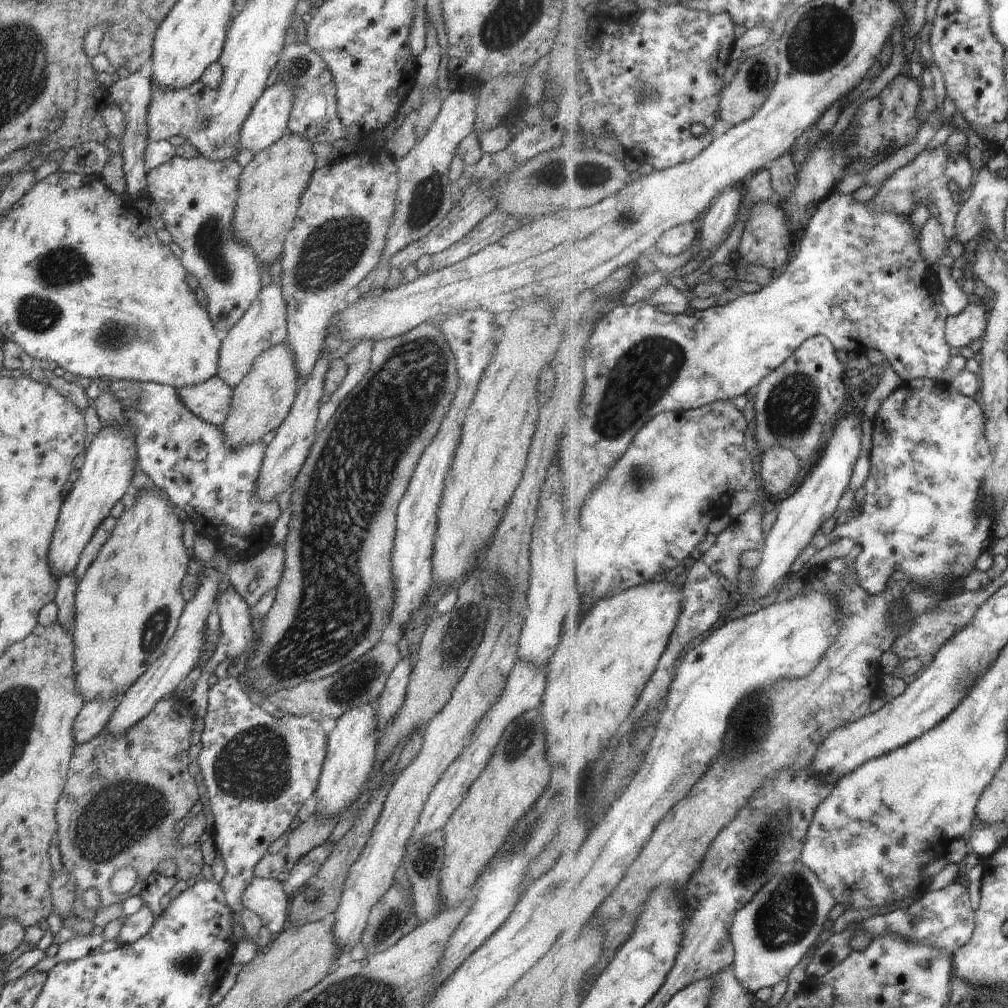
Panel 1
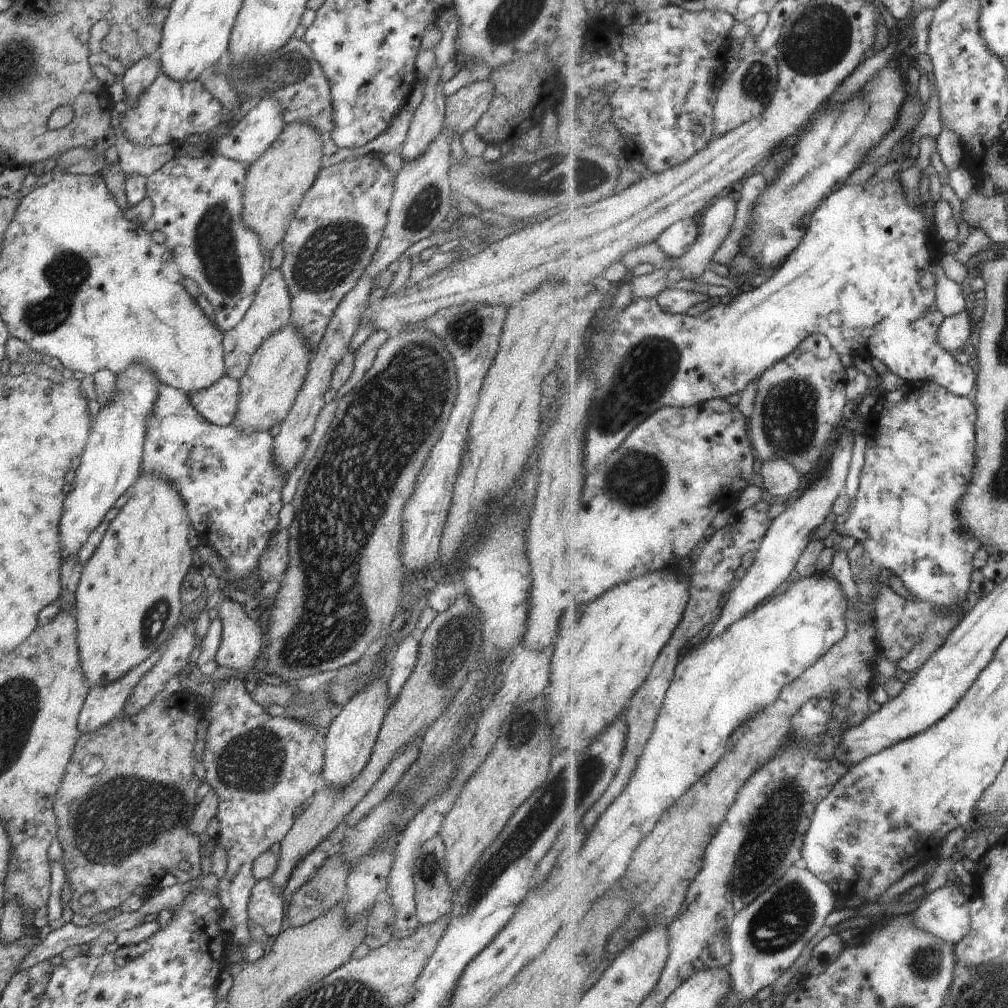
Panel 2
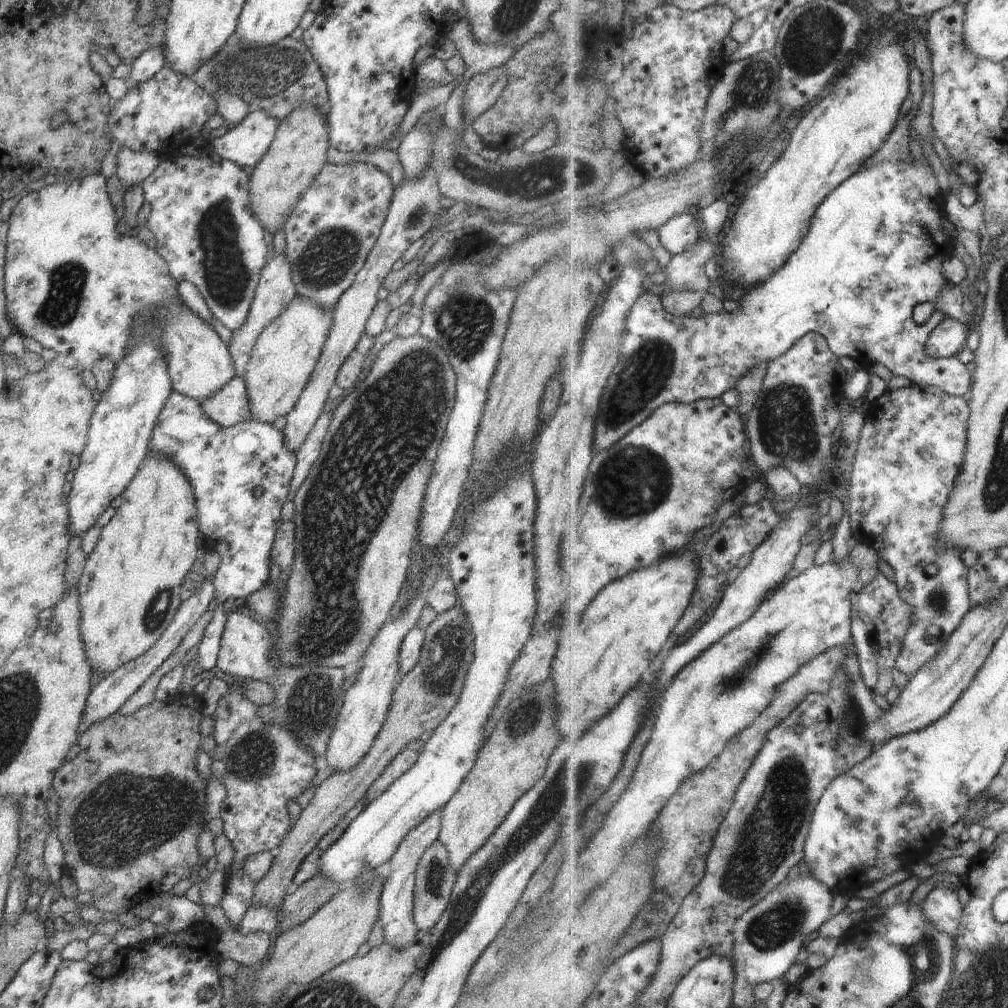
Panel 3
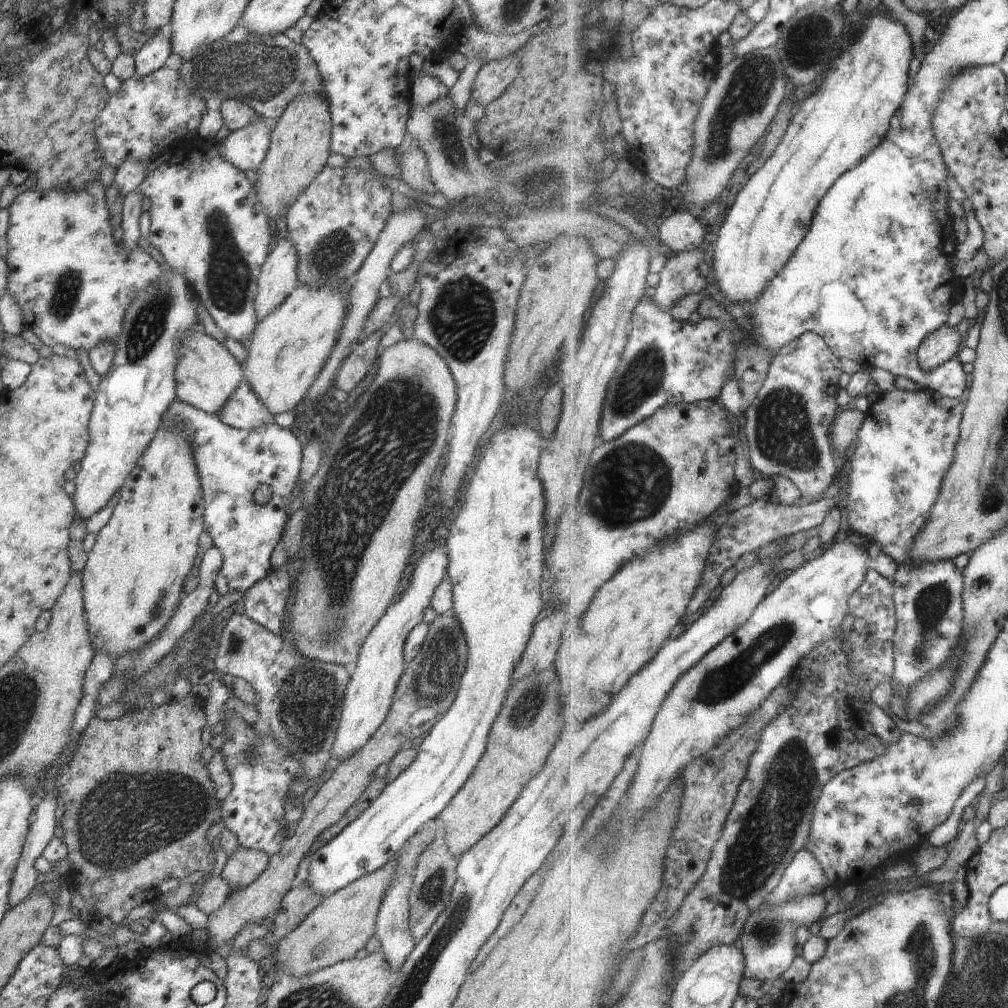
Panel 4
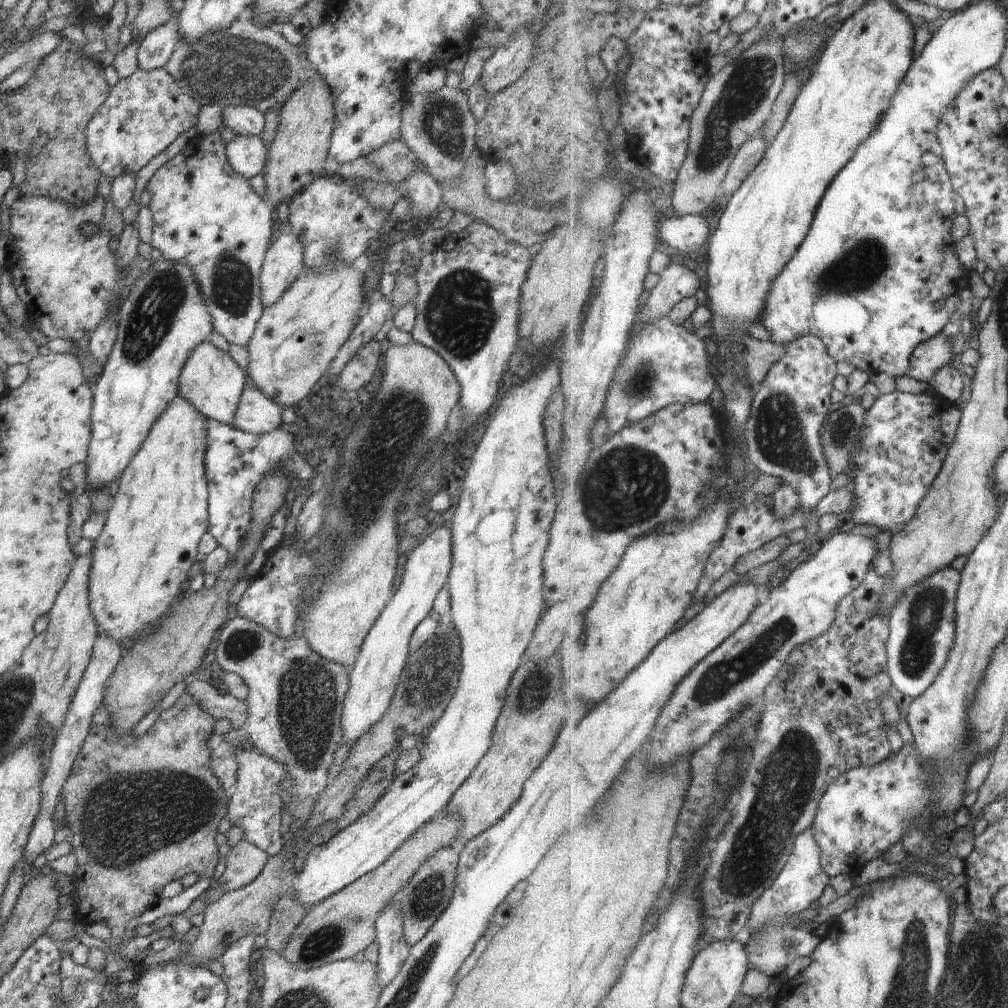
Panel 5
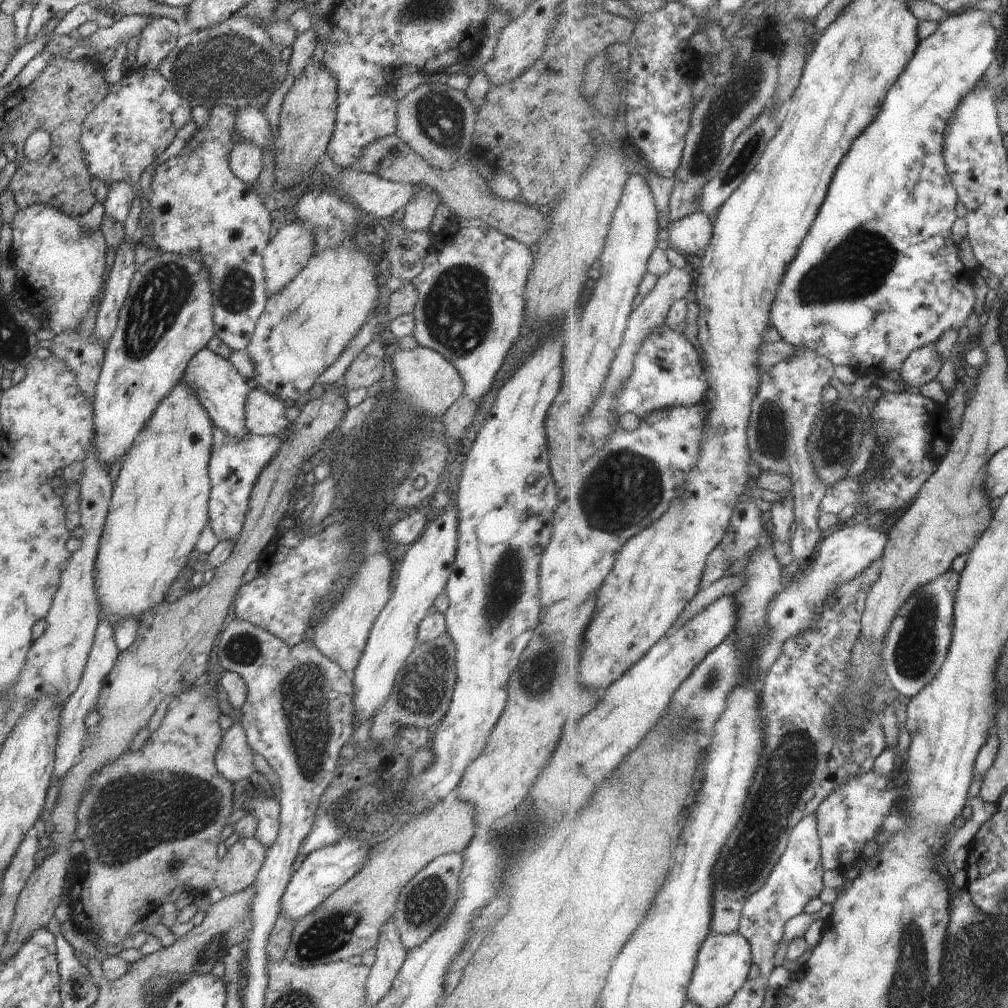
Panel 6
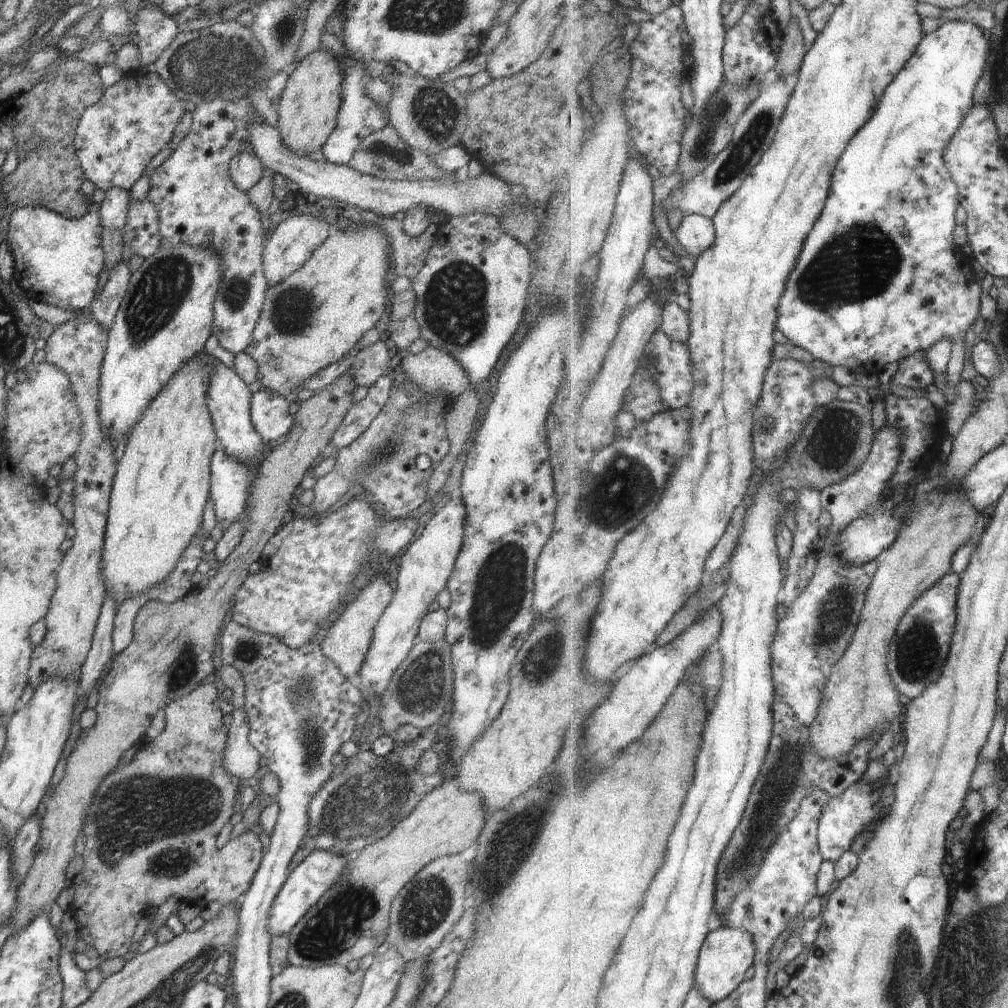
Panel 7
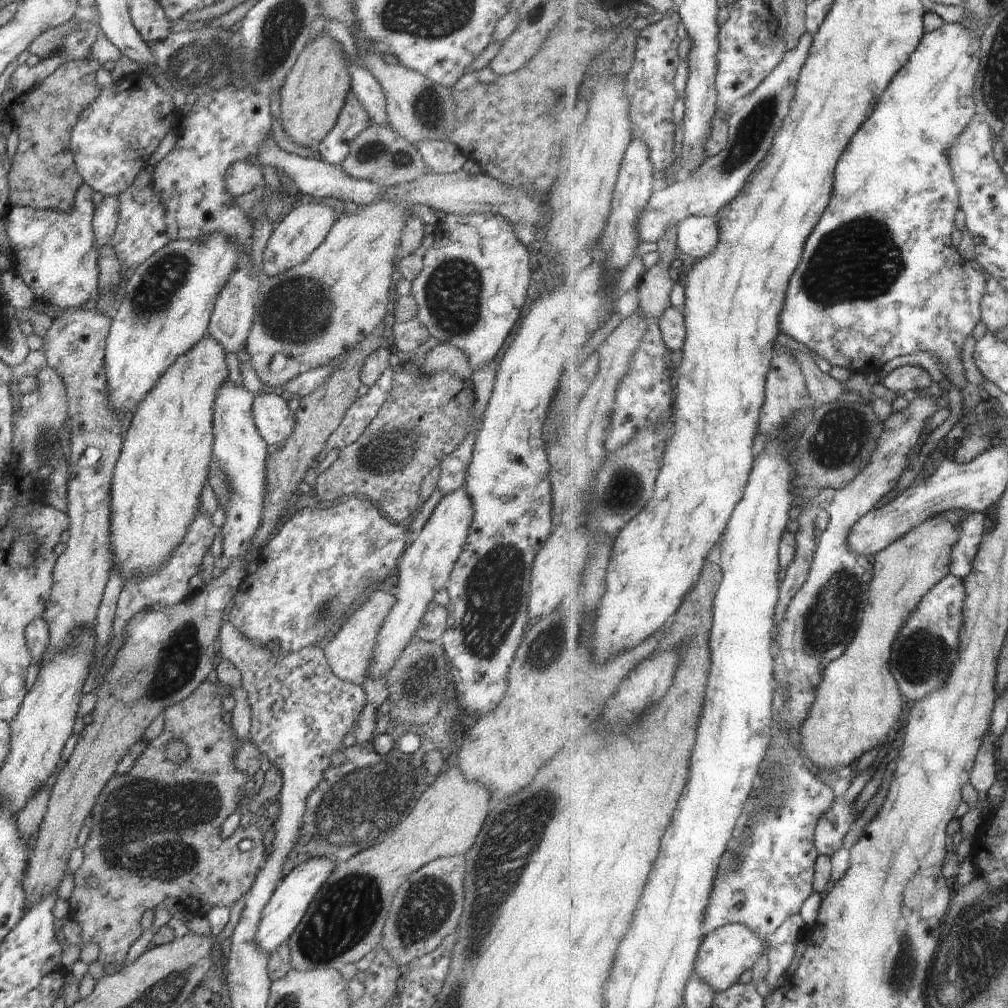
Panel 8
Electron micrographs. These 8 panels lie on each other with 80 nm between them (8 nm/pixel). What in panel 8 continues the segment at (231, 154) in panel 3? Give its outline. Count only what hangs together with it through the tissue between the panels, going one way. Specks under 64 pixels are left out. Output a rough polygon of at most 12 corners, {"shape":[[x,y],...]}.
{"shape":[[245,160],[227,168],[224,182],[232,198],[263,182],[262,168]]}

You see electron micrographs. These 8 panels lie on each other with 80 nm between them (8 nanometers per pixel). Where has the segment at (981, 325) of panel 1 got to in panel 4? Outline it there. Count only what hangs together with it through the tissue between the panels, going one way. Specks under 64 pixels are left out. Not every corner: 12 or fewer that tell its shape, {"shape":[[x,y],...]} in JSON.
{"shape":[[944,325],[920,345],[930,370],[958,357],[966,337]]}

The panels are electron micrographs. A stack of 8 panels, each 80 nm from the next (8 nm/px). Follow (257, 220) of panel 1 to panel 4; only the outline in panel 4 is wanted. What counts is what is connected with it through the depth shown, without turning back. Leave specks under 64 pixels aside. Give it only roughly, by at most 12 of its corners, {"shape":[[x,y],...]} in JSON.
{"shape":[[324,92],[298,95],[271,132],[254,190],[286,216],[327,165]]}

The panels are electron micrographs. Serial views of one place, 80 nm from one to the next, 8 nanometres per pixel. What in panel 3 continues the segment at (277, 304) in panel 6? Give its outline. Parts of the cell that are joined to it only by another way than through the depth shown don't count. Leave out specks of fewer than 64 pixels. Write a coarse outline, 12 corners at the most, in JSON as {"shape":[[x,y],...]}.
{"shape":[[296,296],[260,334],[243,378],[250,421],[294,408],[333,310]]}

